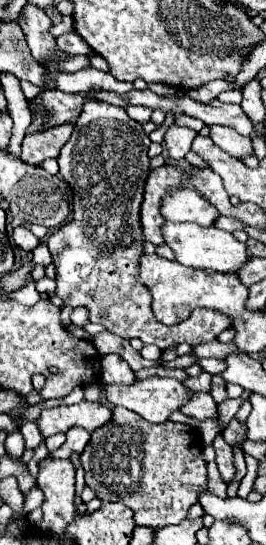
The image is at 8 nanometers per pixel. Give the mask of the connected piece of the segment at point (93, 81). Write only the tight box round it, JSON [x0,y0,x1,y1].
[56,69,134,95]

